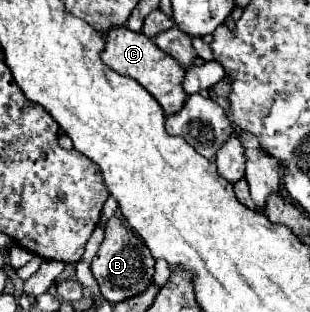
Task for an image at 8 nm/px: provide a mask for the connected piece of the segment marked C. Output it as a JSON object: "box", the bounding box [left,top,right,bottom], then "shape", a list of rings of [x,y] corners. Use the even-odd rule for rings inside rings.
{"box":[101,25,187,115],"shape":[[[125,25],[111,27],[107,33],[103,33],[103,39],[105,39],[105,49],[101,51],[101,61],[107,67],[141,83],[157,99],[157,103],[163,107],[165,115],[177,113],[183,107],[183,103],[187,99],[187,95],[181,87],[181,83],[185,79],[185,69],[171,55],[167,55],[159,47],[155,47],[155,43],[145,33],[129,31]]]}

